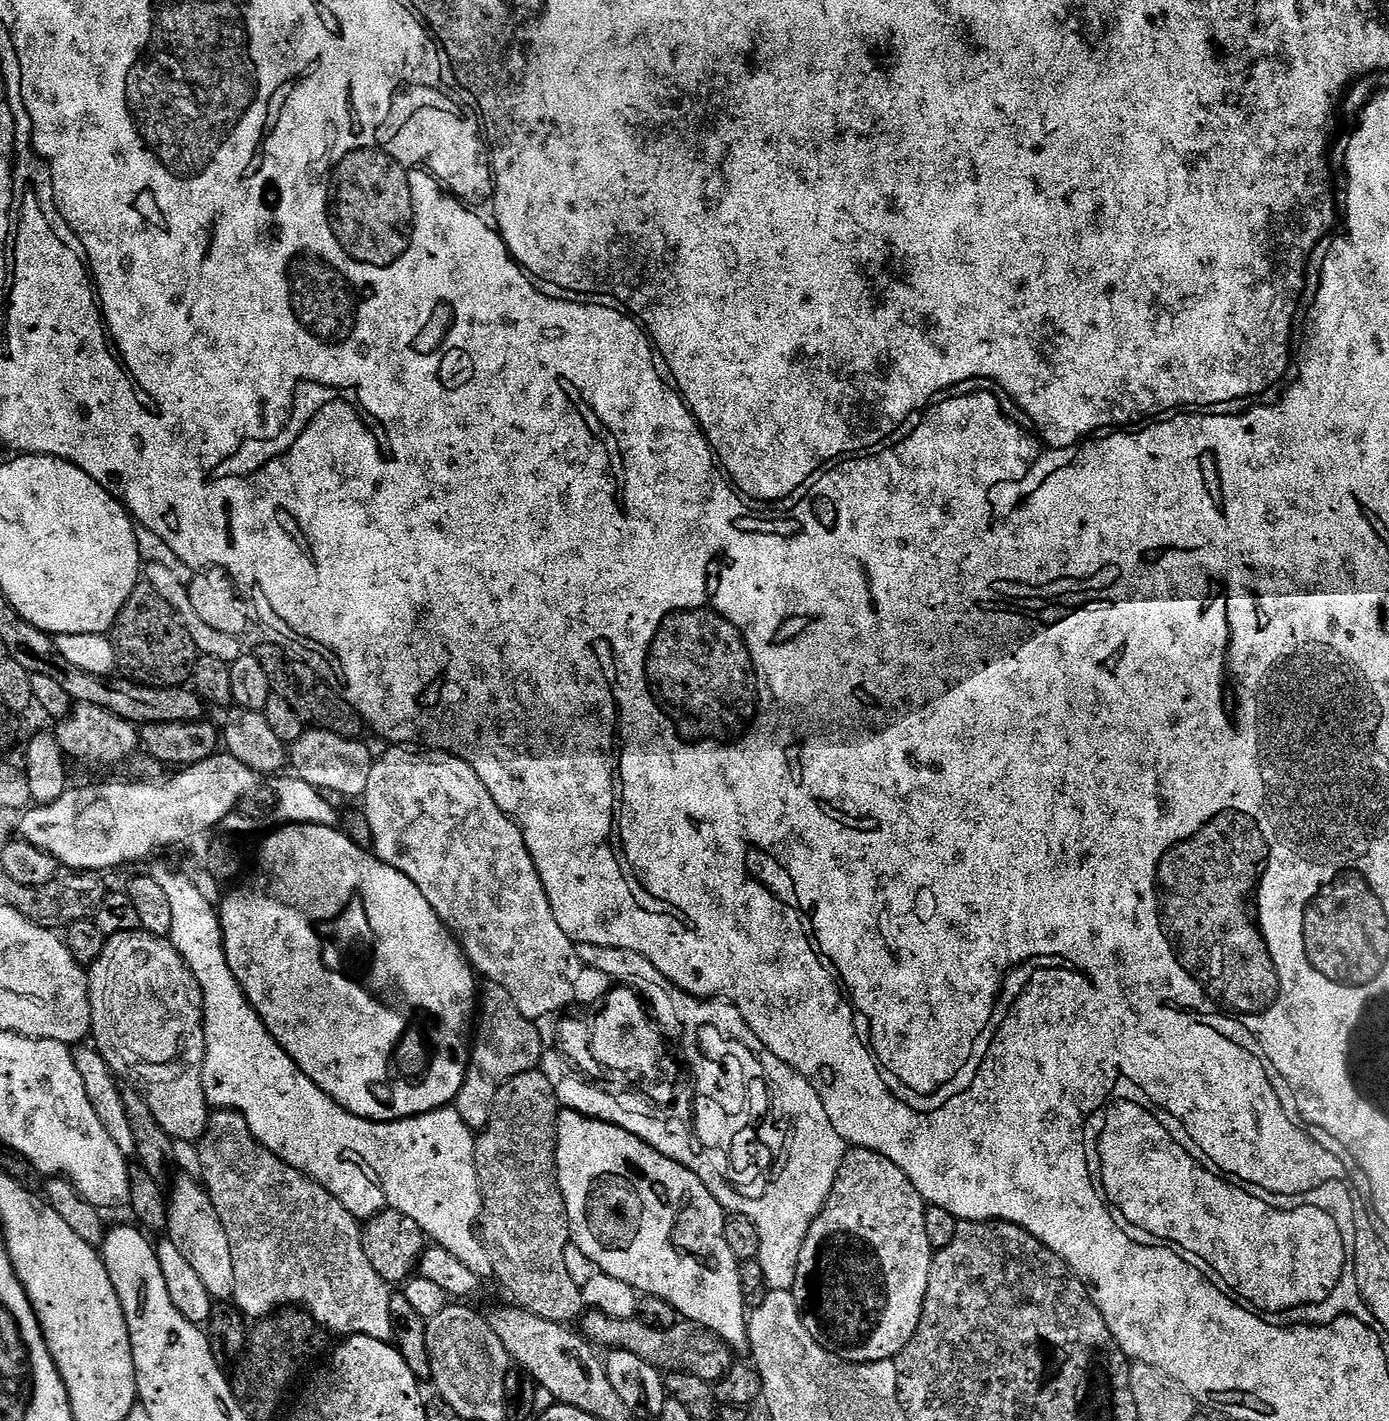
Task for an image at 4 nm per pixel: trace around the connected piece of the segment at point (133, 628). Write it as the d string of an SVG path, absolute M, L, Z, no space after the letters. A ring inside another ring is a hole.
M146 582L137 584L136 589L130 594L126 606L118 614L116 623L110 633L110 639L115 644L116 658L119 667L129 672L135 683L148 684L152 688L178 688L189 683L196 667L198 653L190 634L180 623L175 610Z

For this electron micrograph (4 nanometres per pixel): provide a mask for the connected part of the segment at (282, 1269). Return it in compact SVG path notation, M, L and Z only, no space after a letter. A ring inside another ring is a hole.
M213 1111L209 1118L208 1131L199 1141L198 1147L202 1158L202 1170L204 1171L203 1183L206 1185L209 1195L212 1196L214 1208L218 1212L222 1224L225 1226L226 1235L230 1240L234 1262L234 1286L236 1287L234 1304L244 1313L245 1317L268 1318L281 1306L299 1306L329 1333L341 1332L341 1337L344 1338L369 1336L375 1340L391 1341L393 1339L394 1325L392 1323L391 1302L394 1292L389 1284L380 1277L378 1270L374 1270L374 1266L370 1264L370 1258L364 1249L362 1224L358 1217L350 1214L350 1210L346 1210L346 1206L342 1206L342 1202L338 1202L338 1198L334 1198L334 1194L325 1190L317 1180L311 1180L306 1174L294 1170L294 1166L290 1166L282 1158L278 1158L273 1152L266 1150L266 1146L259 1144L254 1138L250 1126L246 1126L246 1118L242 1118L240 1112Z

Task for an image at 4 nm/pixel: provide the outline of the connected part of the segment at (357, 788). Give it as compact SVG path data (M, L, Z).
M306 730L298 742L290 748L290 768L297 777L304 779L310 786L325 793L337 792L340 796L363 797L366 782L370 782L370 770L374 756L360 740L347 740L333 732Z

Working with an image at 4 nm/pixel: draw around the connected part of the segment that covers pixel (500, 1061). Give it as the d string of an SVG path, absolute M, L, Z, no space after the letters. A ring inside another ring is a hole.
M488 982L479 989L478 1019L474 1024L474 1043L470 1048L468 1069L466 1078L462 1082L462 1090L458 1090L454 1101L456 1113L460 1115L462 1122L466 1122L468 1128L473 1130L487 1128L494 1106L494 1098L498 1098L498 1090L502 1090L502 1086L506 1086L506 1082L510 1082L510 1078L541 1067L546 1040L545 1037L540 1037L540 1032L536 1028L539 1027L533 1021L527 1020L522 1014L522 1010L518 1010L518 1006L514 1006L514 998L510 998L510 994L506 994L506 990L502 990L502 986Z

